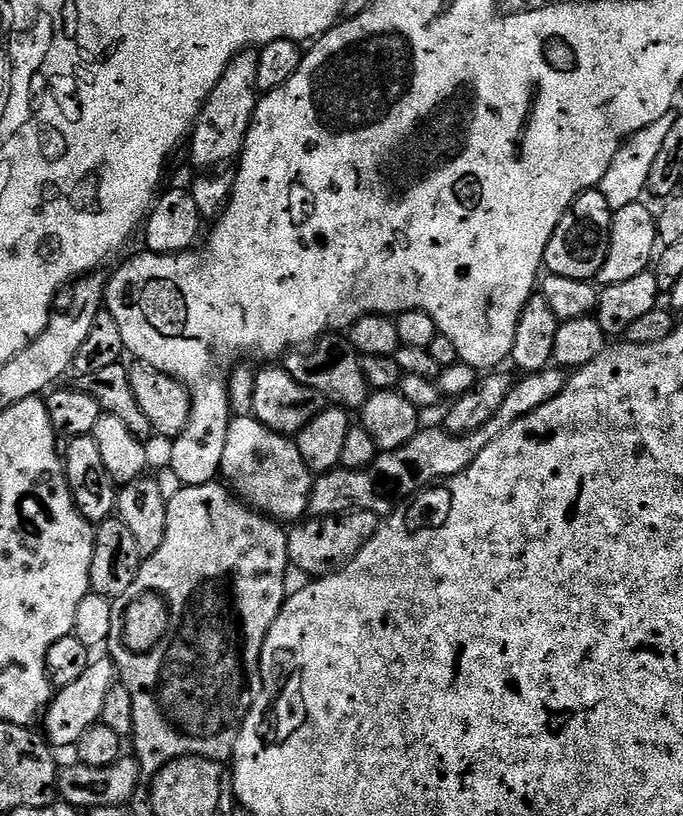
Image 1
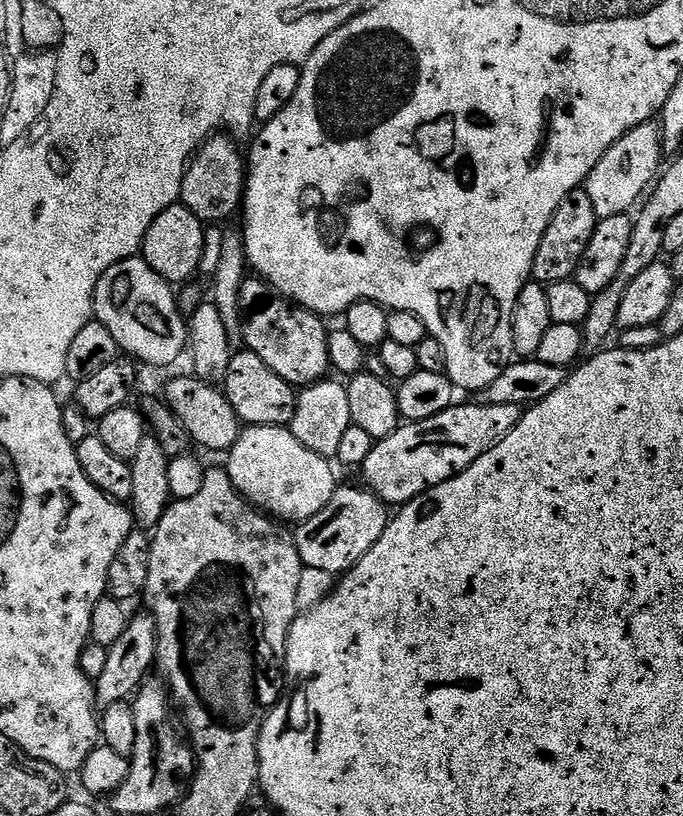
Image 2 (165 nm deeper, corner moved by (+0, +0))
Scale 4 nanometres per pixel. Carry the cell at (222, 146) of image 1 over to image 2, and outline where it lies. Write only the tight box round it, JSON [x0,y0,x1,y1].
[179,134,246,226]

